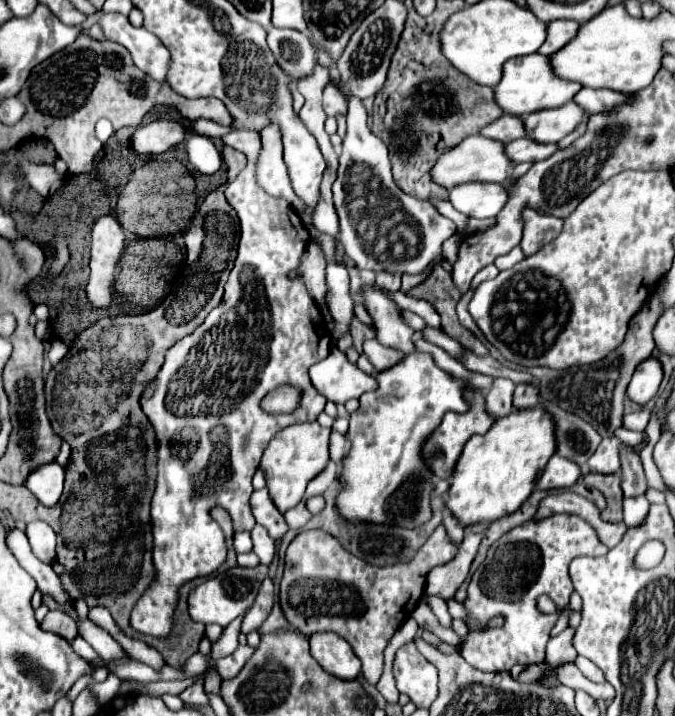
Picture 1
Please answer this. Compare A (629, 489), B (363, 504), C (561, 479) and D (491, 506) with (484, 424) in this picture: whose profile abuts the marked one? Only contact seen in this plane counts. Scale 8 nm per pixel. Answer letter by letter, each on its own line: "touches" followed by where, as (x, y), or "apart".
A: apart
B: touches (435, 431)
C: apart
D: touches (464, 446)

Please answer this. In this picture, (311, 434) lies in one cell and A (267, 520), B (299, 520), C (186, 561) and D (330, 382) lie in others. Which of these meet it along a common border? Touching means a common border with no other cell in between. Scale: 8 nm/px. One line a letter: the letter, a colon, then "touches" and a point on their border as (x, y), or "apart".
A: touches (273, 501)
B: touches (294, 506)
C: touches (278, 432)
D: apart

